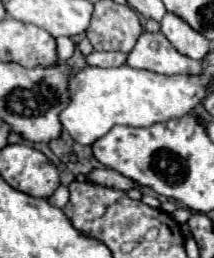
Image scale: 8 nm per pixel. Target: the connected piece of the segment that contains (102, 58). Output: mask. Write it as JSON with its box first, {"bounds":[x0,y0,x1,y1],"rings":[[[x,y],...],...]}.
{"bounds":[86,52,128,68],"rings":[[[92,52],[86,58],[86,64],[102,66],[102,68],[106,68],[106,66],[124,66],[126,58],[128,58],[128,54],[124,54],[124,52]]]}

